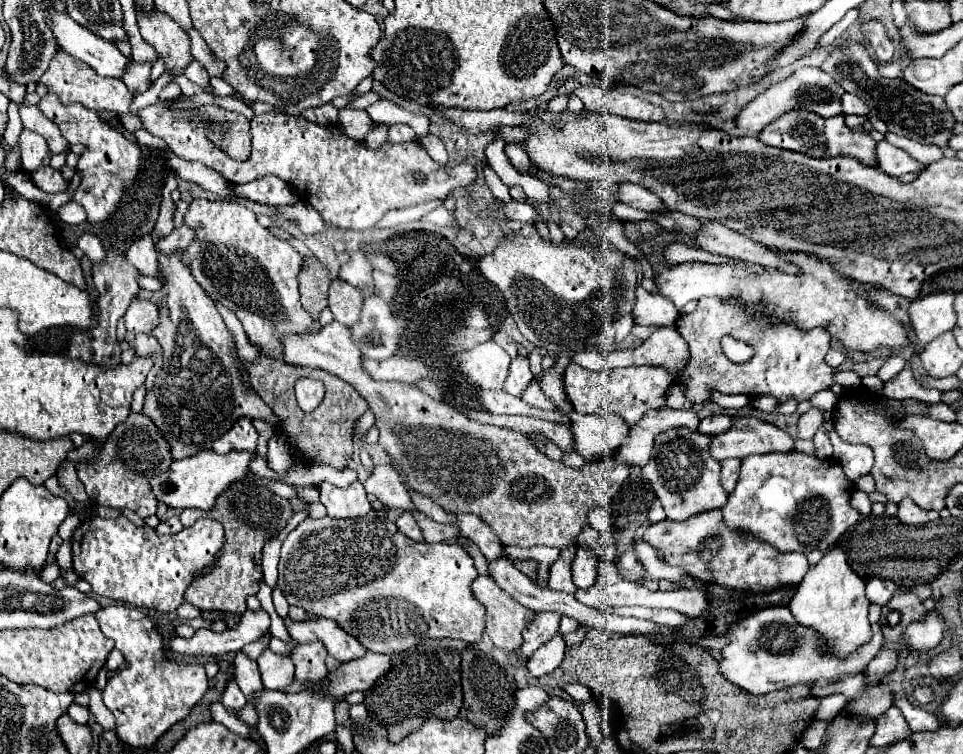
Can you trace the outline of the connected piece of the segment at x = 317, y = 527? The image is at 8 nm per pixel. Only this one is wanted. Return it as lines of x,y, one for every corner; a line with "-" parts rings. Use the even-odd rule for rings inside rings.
370,512
368,516
362,518
348,518
348,520
336,520
336,518
322,518
322,520
304,520
296,530
292,530
288,534
288,538
282,542
282,554
280,554
280,562
278,562
278,582
282,582
282,594
286,596
286,600
290,604
296,604
300,608
304,608
306,612
336,620
348,634
352,634
356,640
360,640
364,644
366,650
372,652
404,652
410,650
412,646
418,644
418,640
422,638
458,638
464,640
468,644
476,644
486,628
486,608
482,608
478,604
478,600
474,598
474,594
470,592
470,584
478,578
478,570
470,558
470,554
458,546
458,544
426,544
426,542
414,542
410,538
406,538
394,522
390,522
388,518
378,516
376,512

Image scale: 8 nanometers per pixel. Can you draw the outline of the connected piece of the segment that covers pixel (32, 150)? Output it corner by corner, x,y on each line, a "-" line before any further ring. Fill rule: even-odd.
22,130
20,150
22,150
22,168
26,172
34,172
36,168
42,166
44,158
50,156
50,148
46,148
46,140
42,140
42,136
30,130

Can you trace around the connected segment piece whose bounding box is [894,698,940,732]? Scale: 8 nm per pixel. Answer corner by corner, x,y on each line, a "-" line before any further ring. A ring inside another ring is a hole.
900,698
900,700
894,700
894,706
898,706
908,722
908,726
918,732
918,730
936,730
940,724
936,720
934,714
926,712
926,710
920,710
916,706
912,706
906,698

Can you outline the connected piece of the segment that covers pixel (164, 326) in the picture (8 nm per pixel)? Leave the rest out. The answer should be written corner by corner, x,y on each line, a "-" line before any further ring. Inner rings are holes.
176,250
172,254
158,252
158,266
162,276
166,276
162,290
152,294
140,289
138,298
158,300
158,304
162,304
160,324
152,330
152,336
164,350
164,366
156,378
154,390
146,396
142,412
162,430
172,446
172,456
188,458
204,448
212,448
212,442
232,428
242,416
280,426
274,410
266,408
266,402
258,394
246,392
242,386
236,370
240,360
234,340
212,298
194,280
190,266
184,264
184,250

